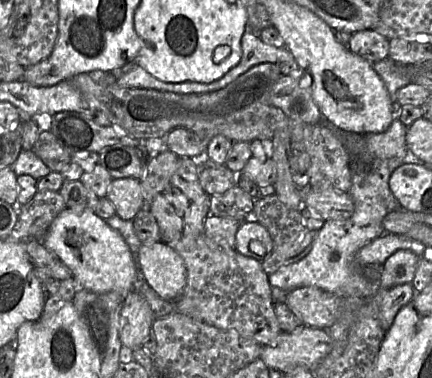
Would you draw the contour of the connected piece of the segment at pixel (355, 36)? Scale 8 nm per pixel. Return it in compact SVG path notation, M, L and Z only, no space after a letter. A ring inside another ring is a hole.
M374 29L355 32L351 35L348 49L371 63L388 59L389 39Z

